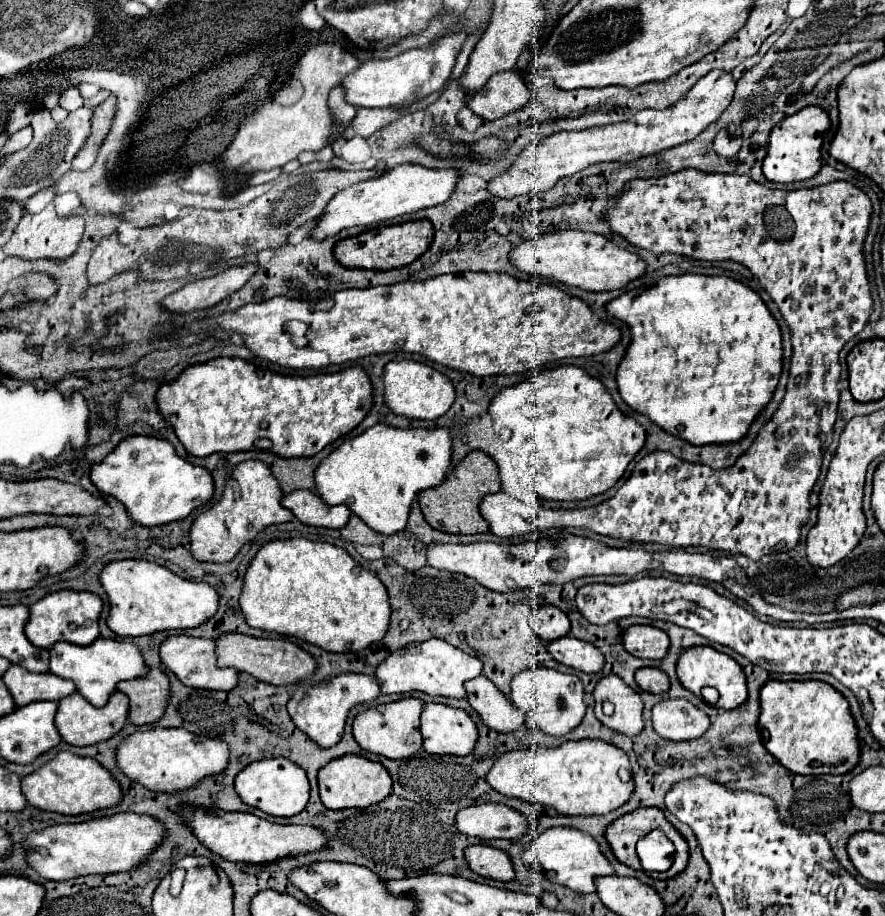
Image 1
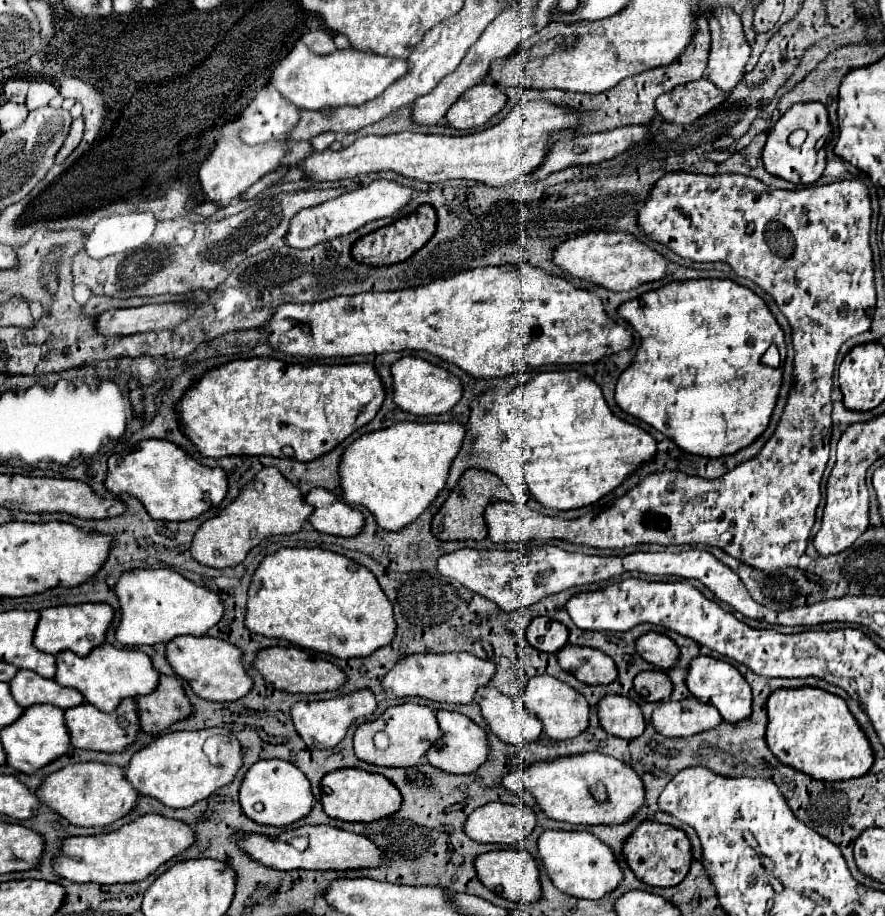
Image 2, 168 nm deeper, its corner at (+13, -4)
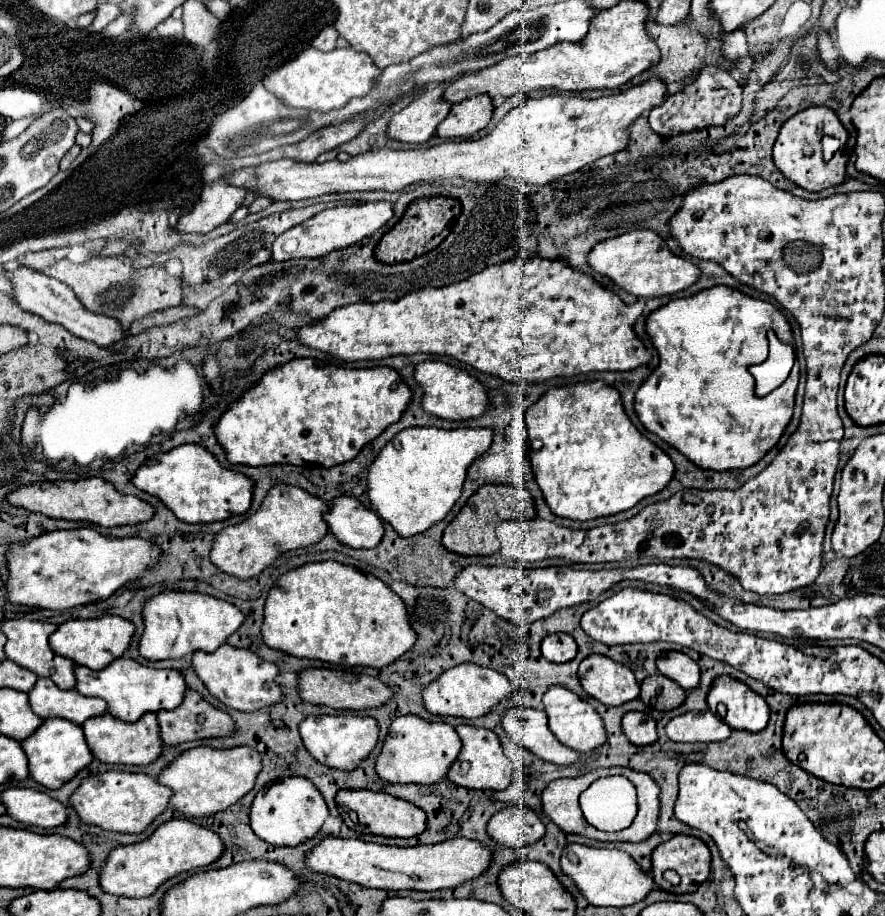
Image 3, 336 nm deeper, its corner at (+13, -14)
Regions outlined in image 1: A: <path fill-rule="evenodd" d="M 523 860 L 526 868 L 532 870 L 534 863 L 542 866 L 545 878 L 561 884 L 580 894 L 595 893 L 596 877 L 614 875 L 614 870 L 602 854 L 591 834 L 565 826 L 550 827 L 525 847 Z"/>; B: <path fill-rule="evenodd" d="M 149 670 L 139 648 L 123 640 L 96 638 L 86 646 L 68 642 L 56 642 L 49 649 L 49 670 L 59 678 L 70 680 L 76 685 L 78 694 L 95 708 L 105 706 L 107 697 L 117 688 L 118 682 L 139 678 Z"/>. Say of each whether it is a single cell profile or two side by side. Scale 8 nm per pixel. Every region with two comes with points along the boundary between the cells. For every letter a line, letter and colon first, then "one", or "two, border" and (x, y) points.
A: one
B: one

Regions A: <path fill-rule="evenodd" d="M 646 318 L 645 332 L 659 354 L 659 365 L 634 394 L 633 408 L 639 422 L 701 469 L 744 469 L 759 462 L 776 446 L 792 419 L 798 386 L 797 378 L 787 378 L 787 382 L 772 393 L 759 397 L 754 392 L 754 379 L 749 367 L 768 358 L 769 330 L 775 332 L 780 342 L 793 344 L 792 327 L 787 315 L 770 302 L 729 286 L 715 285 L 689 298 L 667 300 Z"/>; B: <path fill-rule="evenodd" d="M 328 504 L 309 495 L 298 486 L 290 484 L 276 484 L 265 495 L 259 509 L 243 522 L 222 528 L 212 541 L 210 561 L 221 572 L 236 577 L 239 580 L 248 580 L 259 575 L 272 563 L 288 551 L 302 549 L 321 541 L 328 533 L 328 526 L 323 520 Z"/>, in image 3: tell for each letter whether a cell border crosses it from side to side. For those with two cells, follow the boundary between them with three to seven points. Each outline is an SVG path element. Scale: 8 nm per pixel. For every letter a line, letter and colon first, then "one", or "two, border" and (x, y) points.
A: one
B: one

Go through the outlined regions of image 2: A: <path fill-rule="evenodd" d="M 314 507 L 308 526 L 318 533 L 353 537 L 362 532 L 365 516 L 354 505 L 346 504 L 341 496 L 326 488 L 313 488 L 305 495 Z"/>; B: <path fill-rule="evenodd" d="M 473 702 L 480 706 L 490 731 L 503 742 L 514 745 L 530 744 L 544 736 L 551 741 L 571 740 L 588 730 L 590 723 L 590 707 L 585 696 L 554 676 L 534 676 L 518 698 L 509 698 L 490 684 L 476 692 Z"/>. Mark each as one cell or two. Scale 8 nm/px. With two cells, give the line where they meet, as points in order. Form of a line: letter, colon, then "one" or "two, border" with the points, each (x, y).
A: one
B: two, border (518, 697), (539, 718), (545, 735)

